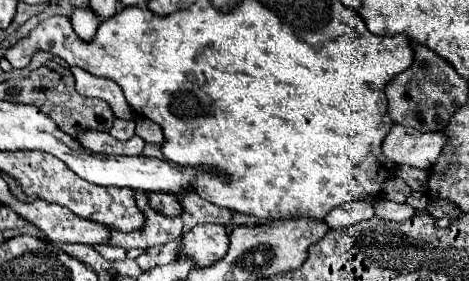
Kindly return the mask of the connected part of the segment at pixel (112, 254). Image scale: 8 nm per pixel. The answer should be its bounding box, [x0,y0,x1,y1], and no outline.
[92,245,126,261]

